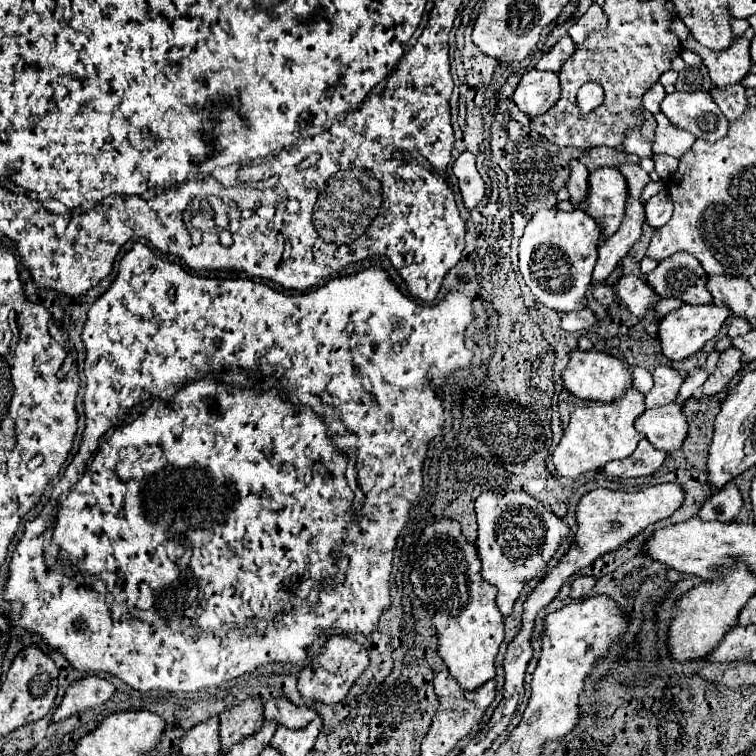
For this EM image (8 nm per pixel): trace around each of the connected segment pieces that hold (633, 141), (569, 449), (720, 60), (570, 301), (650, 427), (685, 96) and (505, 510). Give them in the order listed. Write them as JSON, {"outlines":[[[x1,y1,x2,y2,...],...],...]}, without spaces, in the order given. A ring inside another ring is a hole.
{"outlines":[[[642,111,642,125,626,131,624,137,624,151,626,153,636,153,638,157,652,157,652,143,654,143,654,129,656,121,650,111]],[[634,387,626,389,626,393,620,397,620,401,576,407,570,413,570,423,564,431,564,437,552,455,556,471,562,477,576,479,578,475,582,475,586,471,604,467,608,461,628,457,636,449,638,441,642,439,642,435,634,429,634,421,644,409,646,409,644,393,640,393]],[[690,35,682,43,682,49,700,55,702,63,710,71,712,83,716,87,726,87,726,85,740,83,742,77,748,75,750,65,752,65,748,45,750,45,750,41,744,35,740,35,740,37,734,37,732,45,726,47,726,51,710,51,704,45,700,45,698,41,694,41]],[[556,207,552,209,540,209,526,225,524,235,520,239,520,253,518,253,518,265,524,283,530,287,530,291,536,295,540,303,546,307,568,313,568,311,578,311,586,307,586,291,592,287,592,269,598,257,598,239,600,239,600,227,594,223,590,215,584,211,560,211]],[[662,405,658,409,646,409,638,421,636,429,646,435,646,439,656,447,666,453,676,451,686,437,688,425,686,417,682,413,680,405]],[[674,91,664,97,660,111,676,129,684,129,698,139,714,143,728,133,728,121,712,101,710,93,680,93]],[[484,491,474,501,474,511,478,519,476,547,482,559,482,577,498,589,496,605,506,617,512,613,512,605,524,585,544,575,560,539,566,537,570,529,558,515,524,491],[506,527,516,531,506,531]]]}

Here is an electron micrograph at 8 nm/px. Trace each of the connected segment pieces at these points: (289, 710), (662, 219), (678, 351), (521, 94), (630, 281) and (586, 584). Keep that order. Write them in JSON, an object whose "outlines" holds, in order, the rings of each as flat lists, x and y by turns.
{"outlines":[[[282,697,282,699,268,699,264,703,264,717,276,719,278,725,286,725,290,729,300,729,300,727,306,727,316,717,316,711,314,711,314,707,294,705,292,701]],[[660,191,658,195,654,195,648,205,646,205,646,223,652,229,658,229,662,225,666,225,672,217,672,199,668,195,668,191]],[[682,305,680,309,670,311,658,325,658,337,662,341,662,353,670,359,670,361,682,361,690,355,694,355,696,351,700,351,700,347,714,339,722,327,722,323,728,319,730,309,726,305]],[[538,69,526,71,514,91,514,103,528,117,546,113,558,99,560,99,558,75]],[[624,275,622,279,616,281,614,287,616,287,618,297,626,303,626,307,638,317,642,317,646,309,654,307,658,301,658,295,652,293,650,285,644,279,634,277,634,275]],[[578,577,572,587,570,587,570,597,572,599,580,599,580,597,586,597,588,591,596,585,596,579,594,577]]]}

